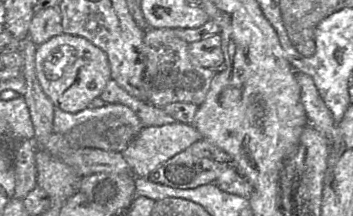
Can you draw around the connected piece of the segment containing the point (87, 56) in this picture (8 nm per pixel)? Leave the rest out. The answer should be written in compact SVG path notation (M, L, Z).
M65 33L37 46L35 71L42 90L54 106L69 113L88 108L111 80L110 64L105 52L83 37Z

